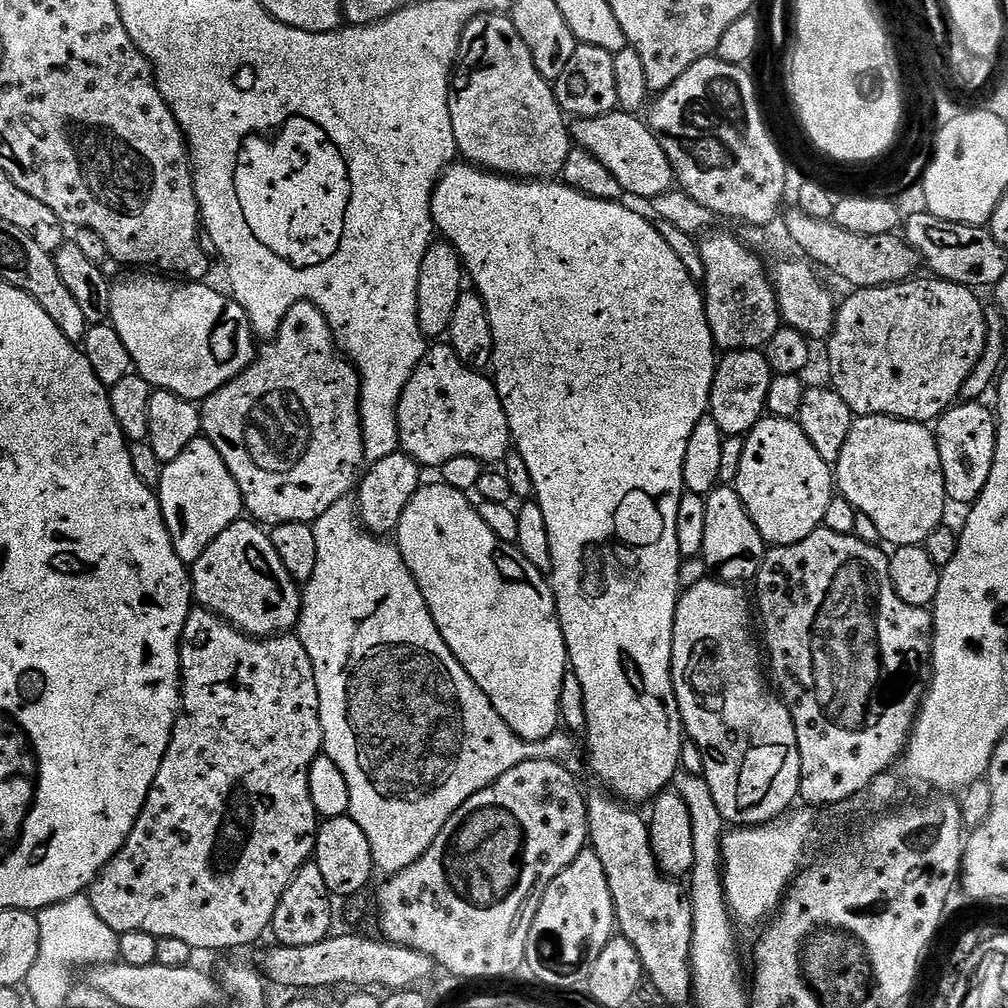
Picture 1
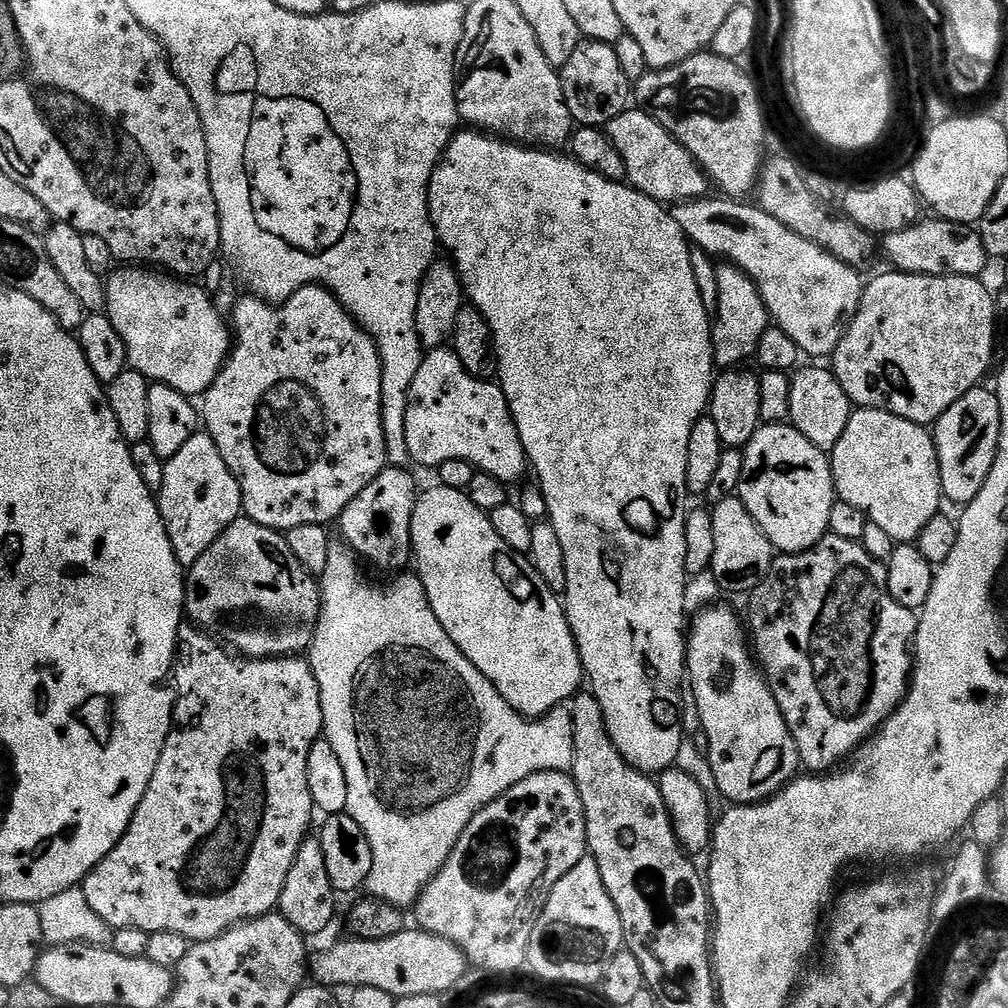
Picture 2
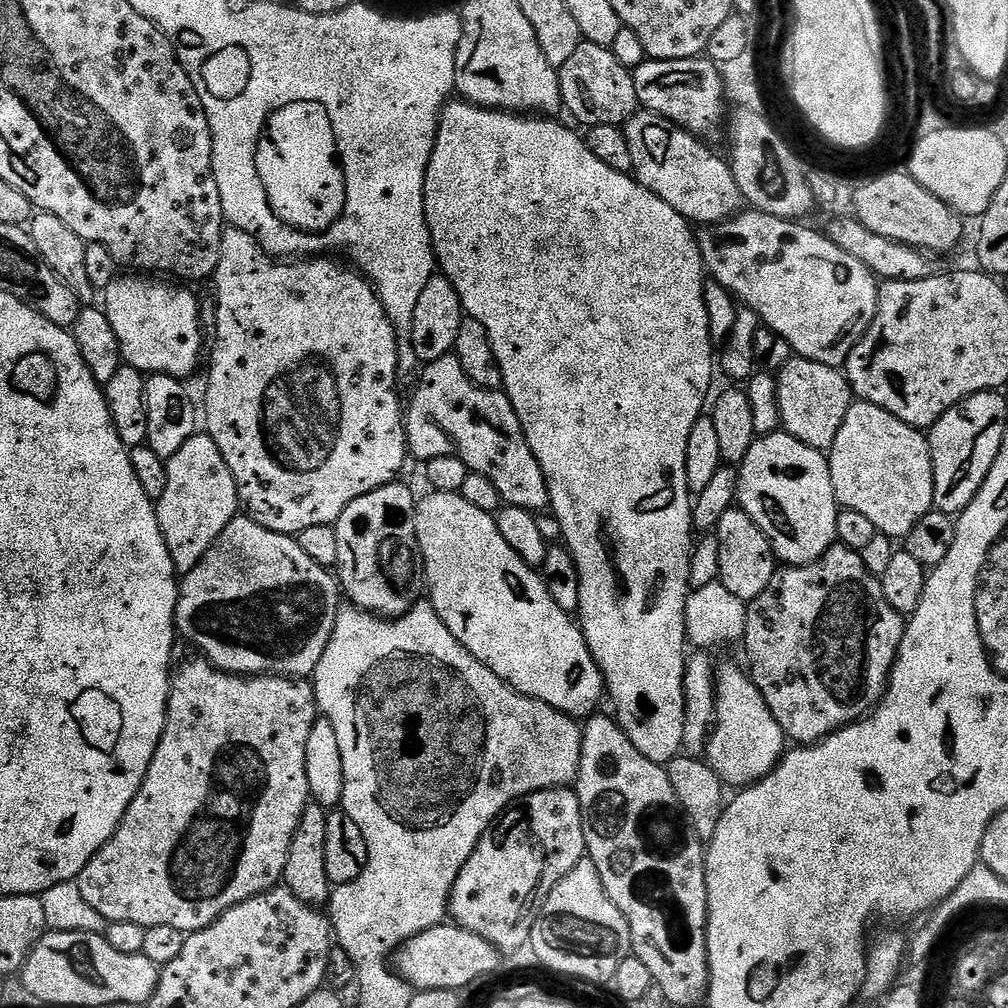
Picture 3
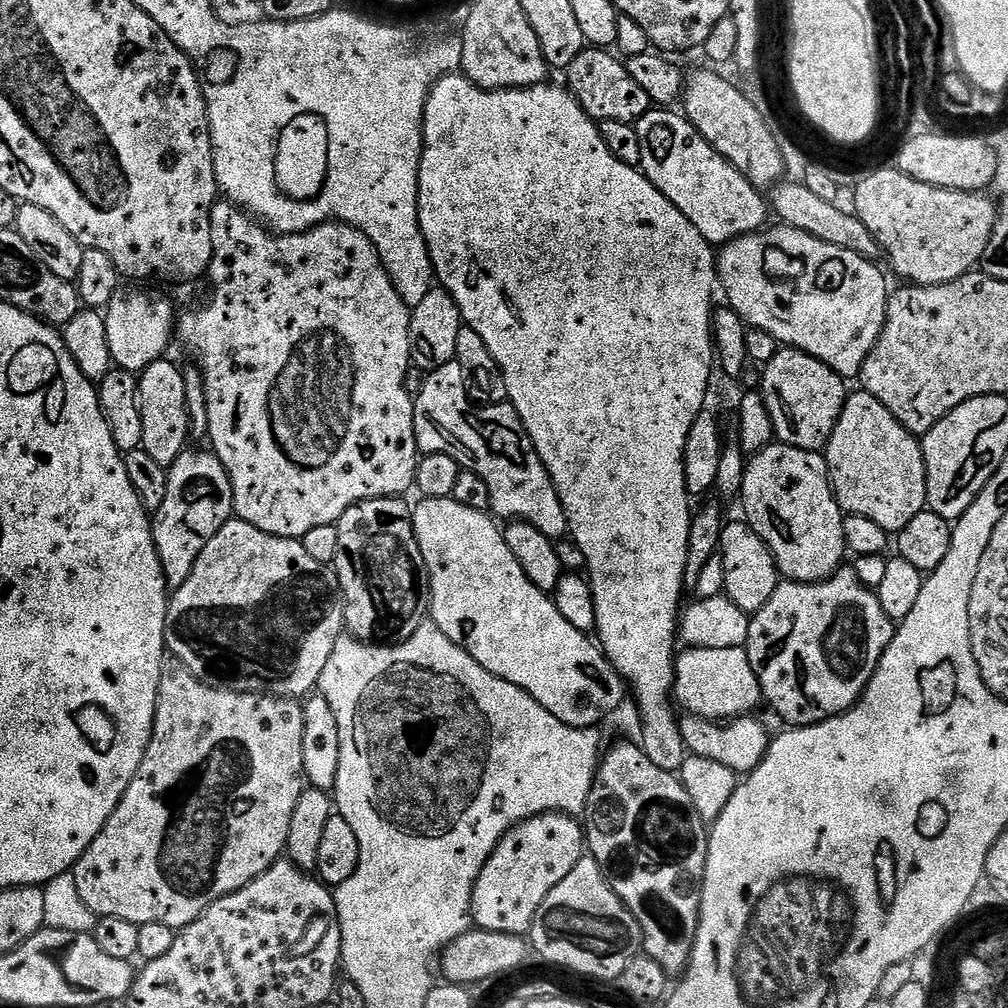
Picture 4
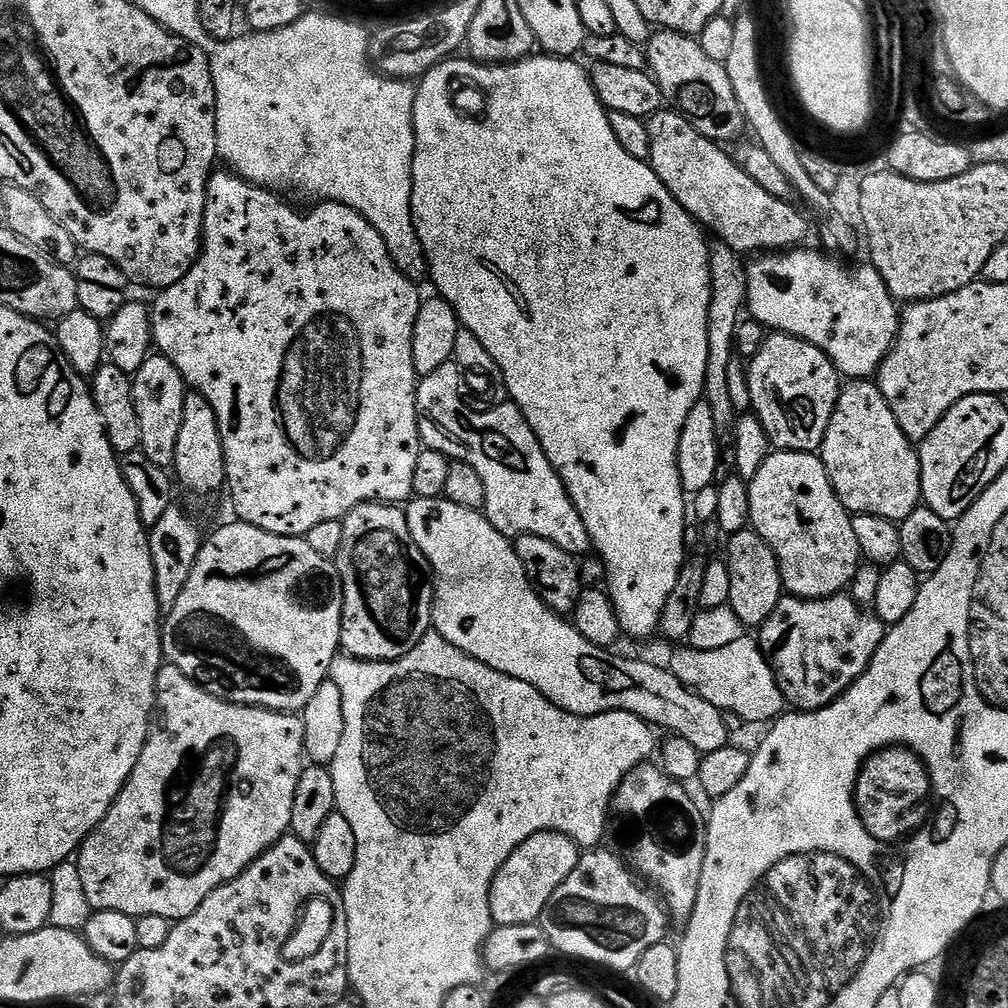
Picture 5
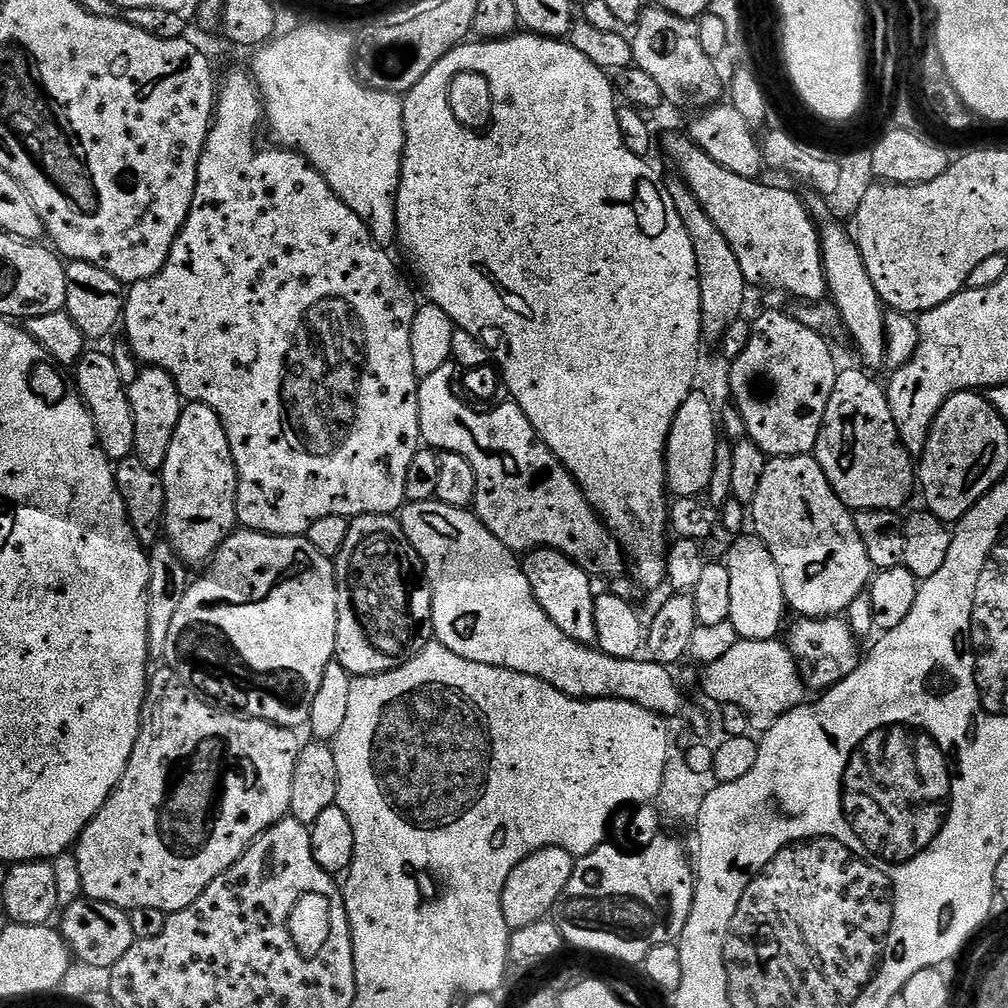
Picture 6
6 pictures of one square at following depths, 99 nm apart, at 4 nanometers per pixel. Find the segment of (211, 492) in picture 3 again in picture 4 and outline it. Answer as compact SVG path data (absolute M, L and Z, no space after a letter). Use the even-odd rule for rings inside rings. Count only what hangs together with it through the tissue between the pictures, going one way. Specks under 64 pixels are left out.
M185 450L167 469L168 485L166 498L160 509L154 512L152 537L162 562L164 577L168 579L169 589L175 590L190 578L198 554L222 530L227 520L233 519L232 483L228 472L215 452L192 452Z

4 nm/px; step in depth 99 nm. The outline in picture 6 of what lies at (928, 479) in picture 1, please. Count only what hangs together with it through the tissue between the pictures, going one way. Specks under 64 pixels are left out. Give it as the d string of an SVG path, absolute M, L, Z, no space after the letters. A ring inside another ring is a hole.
M857 368L843 369L837 375L816 439L814 459L822 466L837 498L849 509L900 510L912 484L914 488L914 464L900 443L885 389L879 388L867 371Z

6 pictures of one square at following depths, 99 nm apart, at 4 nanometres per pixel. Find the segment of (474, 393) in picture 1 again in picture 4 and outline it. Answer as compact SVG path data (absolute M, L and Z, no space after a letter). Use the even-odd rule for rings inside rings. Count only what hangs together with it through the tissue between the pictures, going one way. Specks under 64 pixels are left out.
M455 362L436 368L433 372L427 373L423 379L424 385L421 386L420 393L417 391L414 396L416 406L414 434L417 449L424 454L429 452L450 454L450 458L458 461L461 469L468 469L478 474L478 477L482 478L489 487L491 511L501 521L502 519L504 522L525 520L528 524L538 526L538 530L542 530L542 534L546 534L554 542L559 541L559 536L567 537L569 530L566 510L562 510L562 502L554 490L554 482L542 458L538 458L528 432L524 428L522 418L518 418L512 405L507 402L488 402L485 403L485 408L475 408L471 398L468 397L469 377L463 366Z

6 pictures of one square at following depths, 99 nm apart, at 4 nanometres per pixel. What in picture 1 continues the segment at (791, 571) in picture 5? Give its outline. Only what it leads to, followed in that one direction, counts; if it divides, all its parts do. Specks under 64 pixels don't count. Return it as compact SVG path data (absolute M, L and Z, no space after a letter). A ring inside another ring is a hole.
M765 415L753 426L752 431L744 436L744 449L742 450L742 462L738 466L738 474L734 481L736 493L742 498L742 502L746 506L746 510L750 514L750 518L754 522L754 526L758 526L758 534L762 534L765 545L781 548L782 546L790 546L797 544L806 539L817 528L821 527L826 518L826 506L830 506L834 495L834 472L830 465L822 458L822 454L818 454L818 450L814 450L814 446L810 442L810 438L806 438L806 434L802 430L802 426L796 420L783 420L777 416Z

